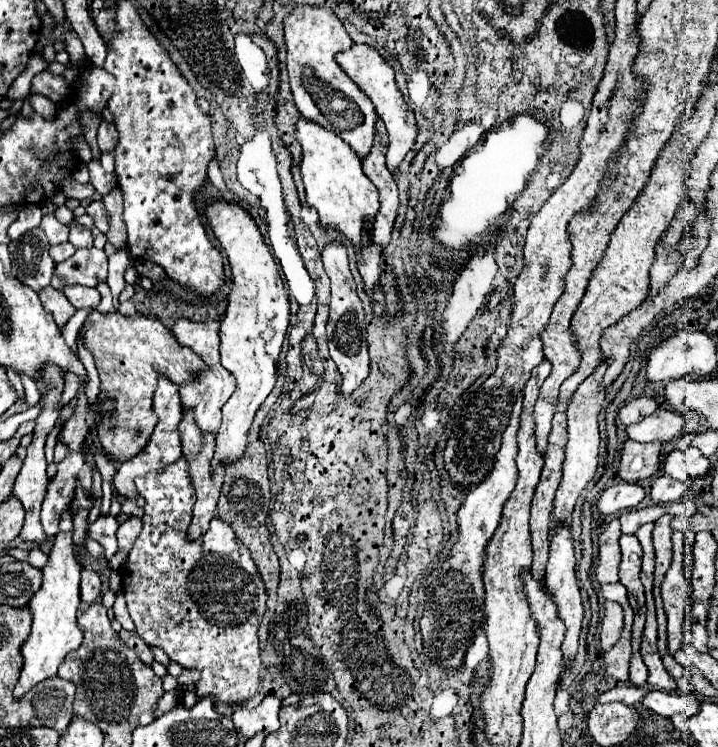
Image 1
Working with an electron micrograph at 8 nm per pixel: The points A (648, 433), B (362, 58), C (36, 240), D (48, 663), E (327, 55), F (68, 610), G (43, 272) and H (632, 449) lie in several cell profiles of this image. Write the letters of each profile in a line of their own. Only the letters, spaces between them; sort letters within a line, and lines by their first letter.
A
B
C G
D F
E
H

